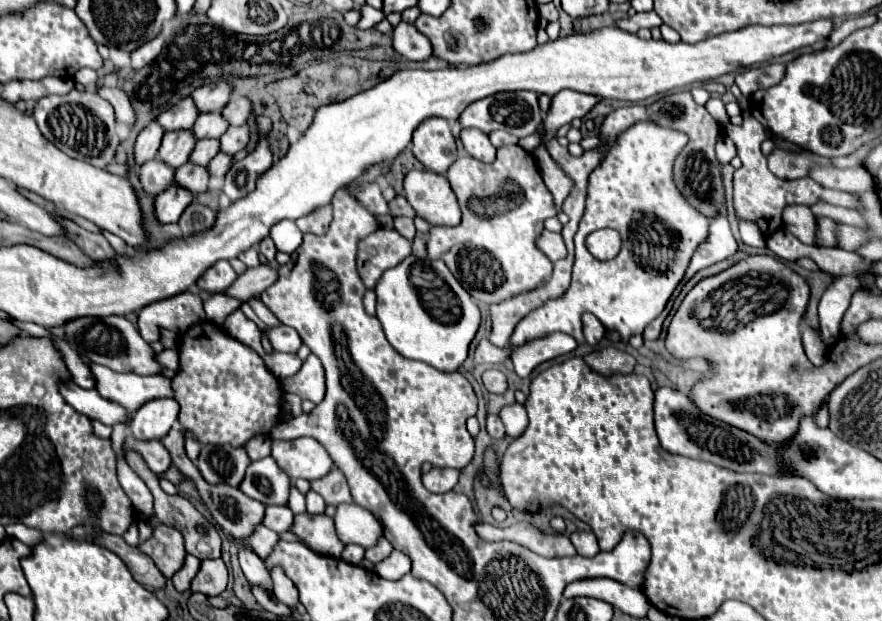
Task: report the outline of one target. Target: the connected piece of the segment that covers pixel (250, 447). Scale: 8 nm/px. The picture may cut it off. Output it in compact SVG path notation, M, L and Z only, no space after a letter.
M252 438L250 444L246 444L246 452L250 456L250 460L260 460L266 458L270 454L270 438Z

